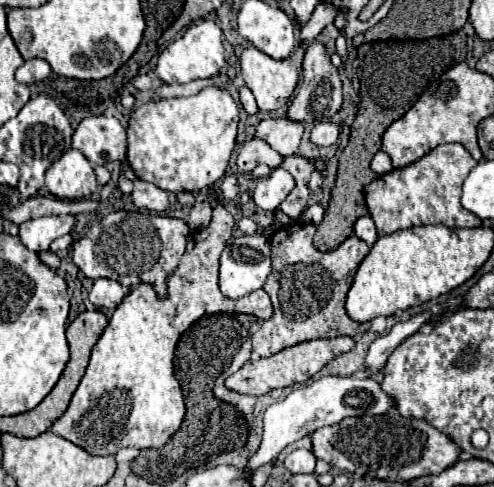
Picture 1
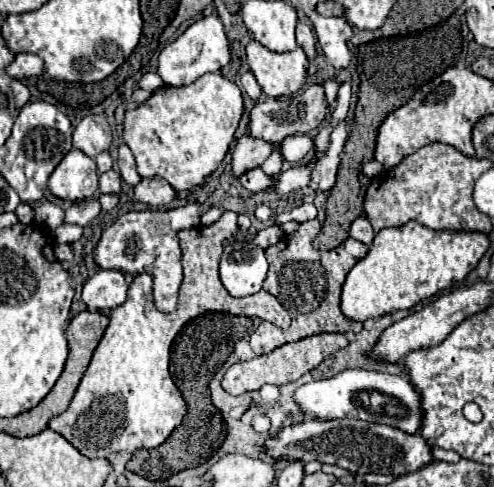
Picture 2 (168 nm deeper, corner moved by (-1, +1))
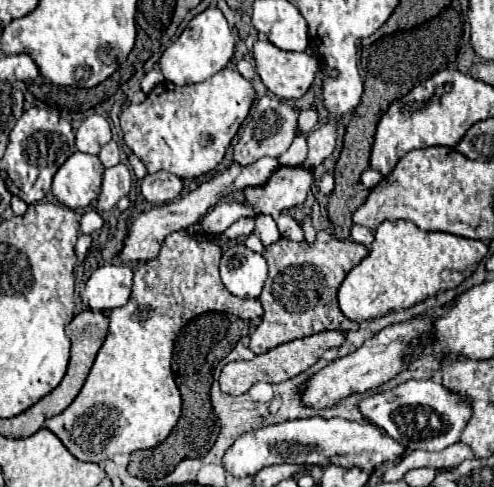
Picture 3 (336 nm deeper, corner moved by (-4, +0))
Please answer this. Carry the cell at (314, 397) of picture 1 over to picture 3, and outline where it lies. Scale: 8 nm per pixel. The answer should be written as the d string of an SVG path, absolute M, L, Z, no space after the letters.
M406 380L392 390L362 396L358 400L358 410L368 422L382 428L388 436L404 442L408 450L444 450L456 444L460 430L464 430L468 418L472 416L470 402L466 398L444 390L442 384L432 380Z

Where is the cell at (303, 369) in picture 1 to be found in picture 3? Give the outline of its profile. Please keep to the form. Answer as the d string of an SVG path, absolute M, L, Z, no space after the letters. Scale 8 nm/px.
M326 330L326 332L318 332L318 334L312 334L312 336L306 336L306 338L300 338L300 340L292 340L292 342L286 342L286 344L280 344L272 350L268 350L266 354L260 354L256 356L254 360L250 362L230 362L222 368L222 374L220 374L220 388L222 392L230 394L230 396L240 396L240 394L246 394L256 382L268 382L268 384L278 384L278 382L284 382L284 380L290 380L294 376L298 376L300 372L308 370L310 366L314 366L322 354L330 348L338 348L344 344L344 334L338 332L338 330Z

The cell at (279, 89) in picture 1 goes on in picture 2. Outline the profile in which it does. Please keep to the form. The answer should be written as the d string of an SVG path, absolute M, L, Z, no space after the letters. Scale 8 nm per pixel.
M251 41L245 51L247 63L265 95L281 97L303 89L309 61L301 47L287 53L275 53L265 49L259 41Z

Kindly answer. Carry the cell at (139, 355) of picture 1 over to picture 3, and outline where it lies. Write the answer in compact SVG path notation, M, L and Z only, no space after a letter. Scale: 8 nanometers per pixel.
M182 230L182 232L170 234L170 236L164 240L164 246L162 246L158 258L154 258L152 262L140 264L140 266L136 268L136 272L134 272L134 284L132 284L132 296L130 296L130 300L128 300L126 306L114 308L114 310L110 312L108 336L106 336L106 340L104 340L104 344L102 344L98 356L96 356L96 360L94 360L94 366L92 366L92 370L90 370L90 374L88 374L88 378L86 378L84 388L80 390L80 394L76 396L76 400L74 400L62 414L58 414L58 416L54 416L54 418L48 418L46 424L44 424L48 430L52 430L52 432L62 440L62 444L64 444L78 460L82 460L82 462L104 462L106 458L112 458L114 454L122 454L122 452L130 454L130 452L144 450L144 448L156 448L160 442L164 442L164 440L168 438L168 434L170 434L172 428L176 426L176 422L178 422L178 418L180 418L180 410L182 410L182 400L180 400L180 392L178 392L178 386L176 386L174 376L172 376L172 370L170 370L170 360L172 360L174 340L176 340L180 328L182 328L188 320L192 320L194 316L200 316L204 314L204 312L212 312L212 310L214 310L214 312L234 314L234 316L240 316L242 320L254 320L254 318L260 318L260 316L264 314L262 304L260 304L258 299L236 298L236 296L232 296L232 294L224 288L224 284L222 284L222 280L220 280L220 274L218 274L220 258L222 258L222 248L220 248L220 244L218 244L218 236L196 238L196 236L192 236L192 234L188 234L188 232Z

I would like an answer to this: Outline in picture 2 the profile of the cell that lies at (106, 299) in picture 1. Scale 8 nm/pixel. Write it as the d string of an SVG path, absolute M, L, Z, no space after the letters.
M99 269L83 285L81 299L89 311L111 311L127 297L127 281L115 269Z

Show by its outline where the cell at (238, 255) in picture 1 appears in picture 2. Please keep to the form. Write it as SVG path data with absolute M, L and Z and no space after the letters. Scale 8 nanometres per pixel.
M233 241L225 245L219 275L223 287L233 297L247 297L261 291L267 277L265 251L253 241Z

